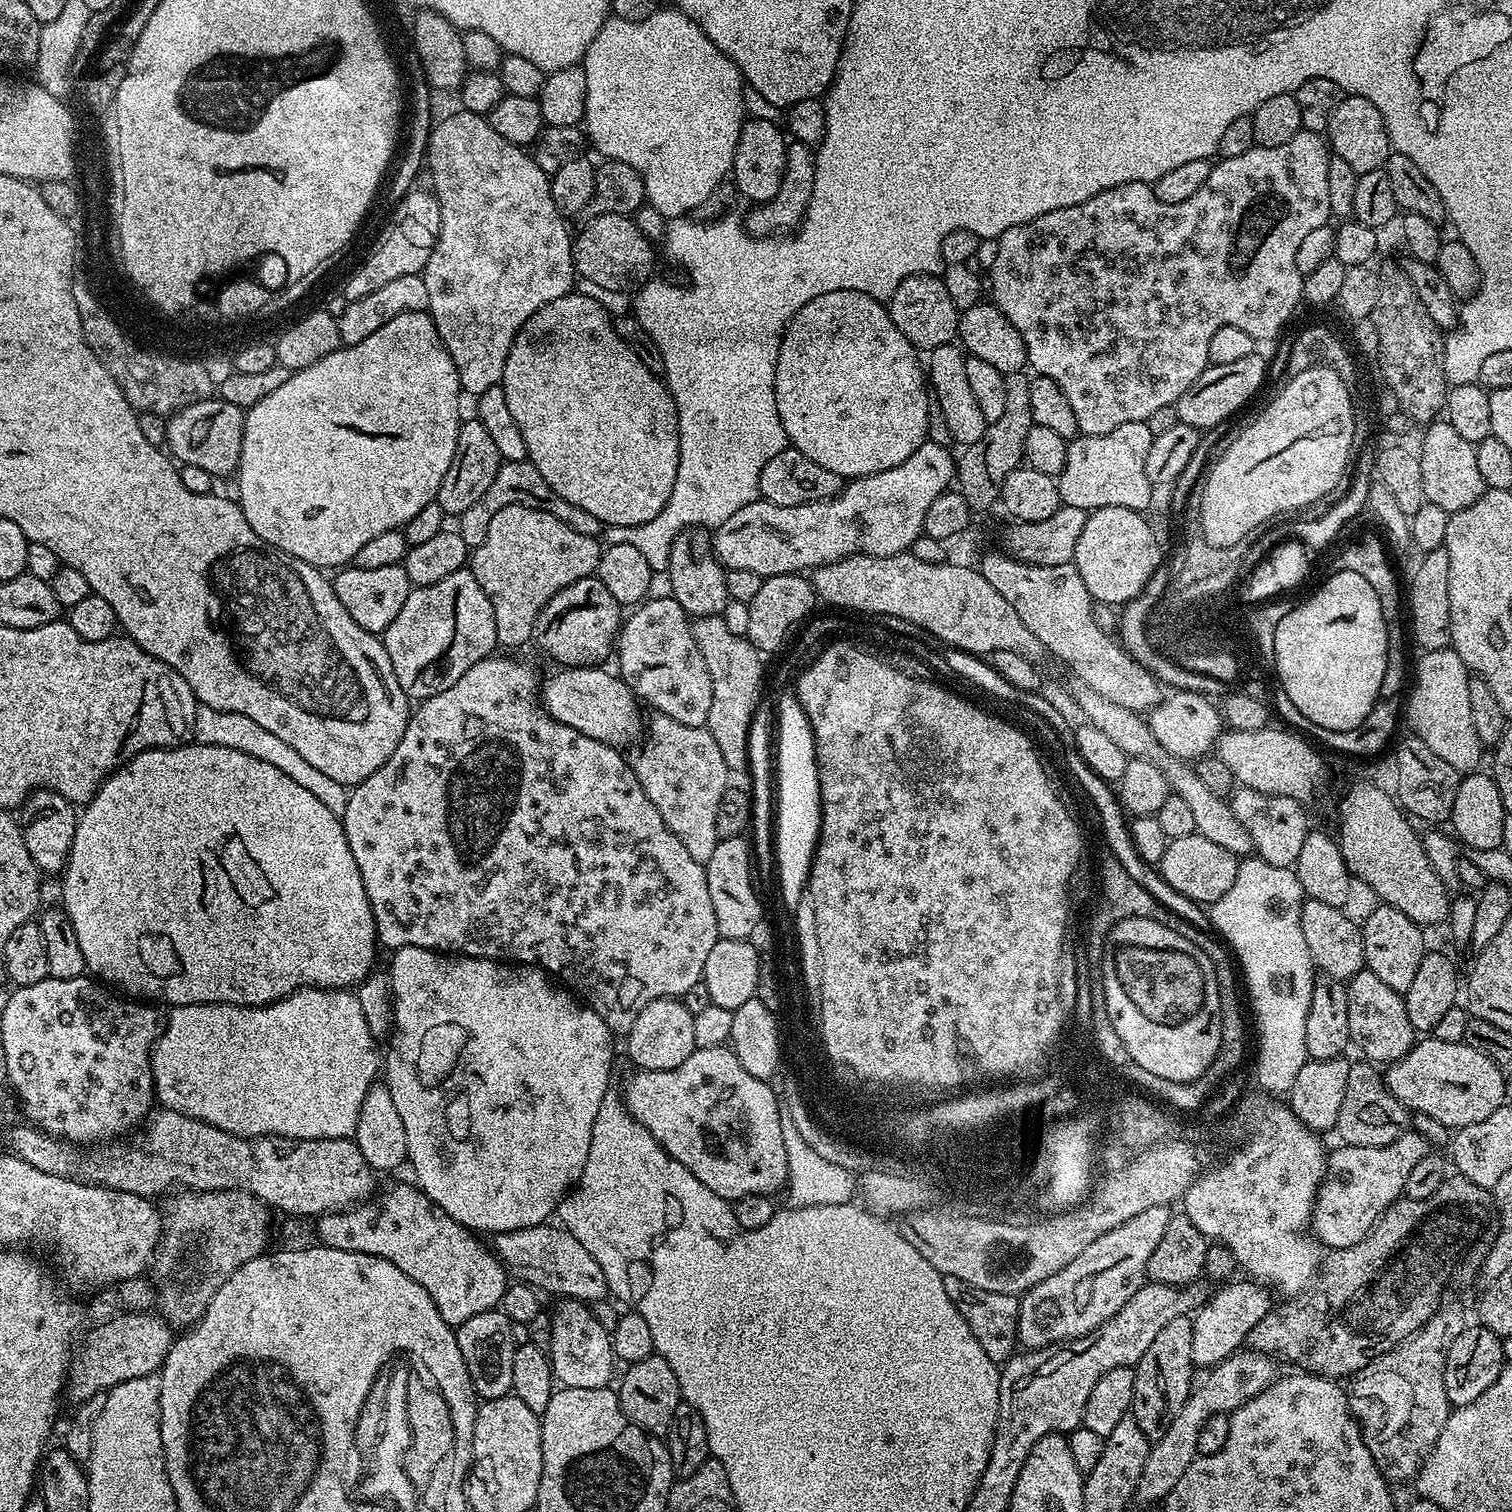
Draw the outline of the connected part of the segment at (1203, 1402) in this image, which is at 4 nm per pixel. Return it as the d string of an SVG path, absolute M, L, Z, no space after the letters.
M1238 1350L1232 1356L1227 1356L1221 1364L1215 1365L1207 1373L1204 1381L1199 1381L1198 1386L1193 1387L1192 1394L1182 1410L1178 1410L1178 1418L1170 1422L1170 1430L1162 1434L1148 1449L1146 1466L1142 1466L1142 1474L1138 1478L1138 1486L1134 1497L1135 1503L1152 1504L1163 1501L1164 1497L1178 1486L1178 1478L1186 1474L1186 1470L1192 1465L1198 1453L1198 1434L1202 1426L1211 1416L1223 1416L1231 1414L1241 1408L1252 1396L1257 1396L1262 1390L1270 1387L1273 1380L1277 1379L1277 1361L1271 1356L1255 1350Z

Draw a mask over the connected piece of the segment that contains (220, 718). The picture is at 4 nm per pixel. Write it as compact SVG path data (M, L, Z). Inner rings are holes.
M203 706L197 707L196 725L192 735L195 743L242 750L242 754L250 754L250 758L262 758L262 762L270 762L270 766L278 766L278 770L282 770L282 774L286 774L286 778L294 778L294 782L298 782L298 786L310 790L310 794L314 794L314 798L318 798L318 802L326 805L335 816L343 817L349 789L345 785L334 782L334 778L322 774L322 770L310 766L310 762L306 762L306 758L302 758L302 754L298 754L298 750L294 750L289 744L282 742L282 738L270 734L270 730L258 726L258 722L246 718L246 714L214 710Z

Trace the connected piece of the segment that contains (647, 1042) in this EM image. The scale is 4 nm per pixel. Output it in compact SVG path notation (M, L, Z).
M670 996L658 998L641 1010L638 1018L634 1018L634 1026L627 1032L626 1040L628 1040L628 1056L637 1064L635 1066L637 1069L645 1072L674 1070L682 1066L682 1062L686 1062L686 1058L690 1058L690 1054L697 1049L694 1042L694 1013L684 1005L683 999Z

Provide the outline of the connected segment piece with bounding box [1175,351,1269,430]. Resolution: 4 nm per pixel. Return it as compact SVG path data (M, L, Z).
M1255 351L1246 358L1229 362L1227 366L1211 365L1178 398L1175 402L1176 413L1180 423L1194 426L1197 430L1205 430L1217 426L1218 423L1231 421L1231 416L1263 386L1269 375L1269 361L1260 357L1261 353Z

